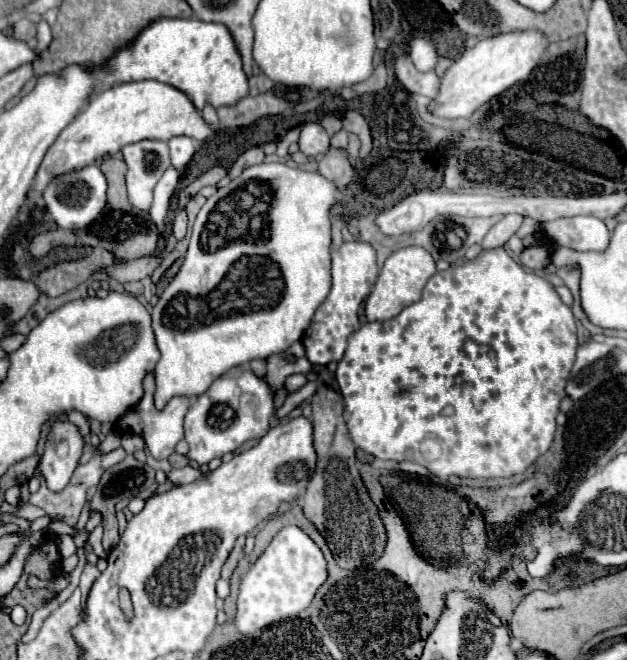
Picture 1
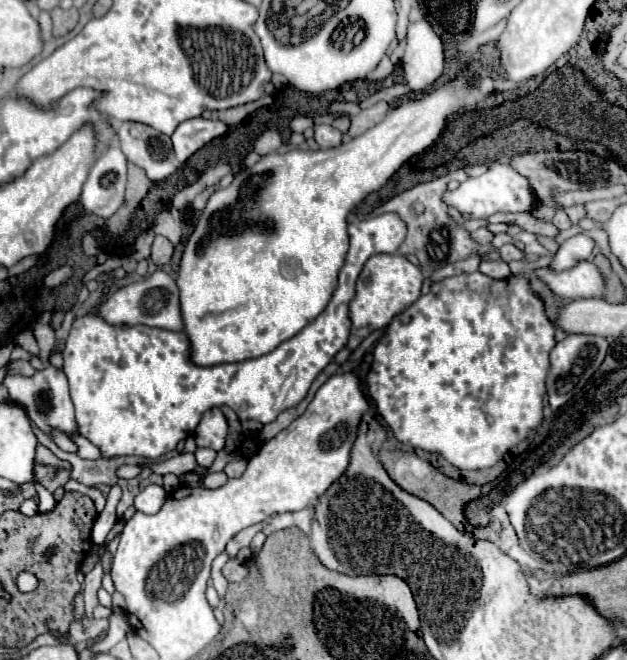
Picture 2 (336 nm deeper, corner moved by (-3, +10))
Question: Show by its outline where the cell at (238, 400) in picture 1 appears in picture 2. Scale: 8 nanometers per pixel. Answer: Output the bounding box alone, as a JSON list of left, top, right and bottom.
[193,407,227,451]

